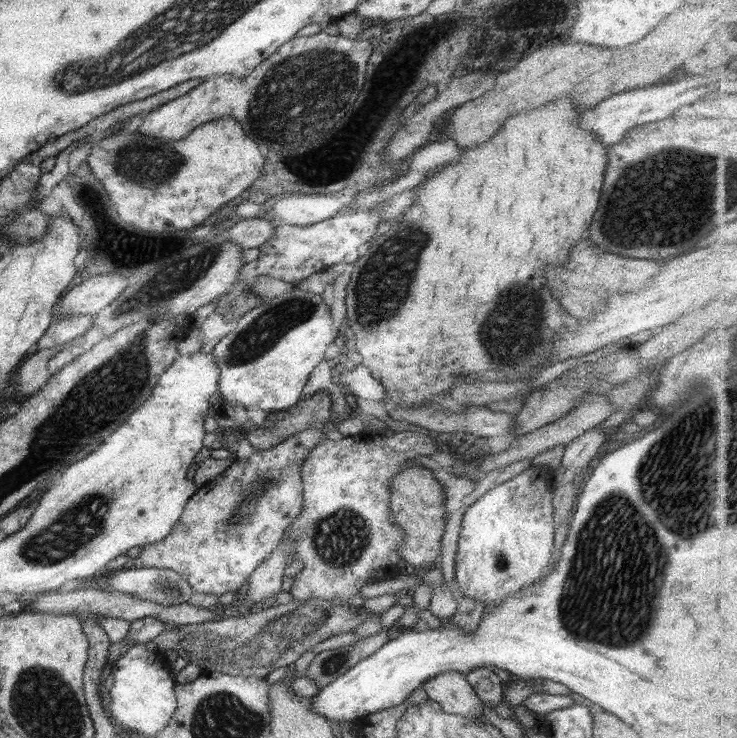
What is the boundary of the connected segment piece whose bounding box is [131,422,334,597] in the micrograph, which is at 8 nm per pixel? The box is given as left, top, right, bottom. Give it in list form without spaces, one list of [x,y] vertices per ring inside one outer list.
[[[333,422],[323,429],[304,429],[280,444],[266,450],[254,451],[249,458],[239,459],[216,479],[206,482],[188,499],[180,520],[172,532],[160,542],[142,546],[140,555],[131,561],[135,568],[174,570],[192,586],[193,593],[220,597],[228,592],[244,591],[252,572],[266,559],[283,539],[288,526],[298,518],[303,508],[303,480],[301,468],[308,452],[318,446]]]

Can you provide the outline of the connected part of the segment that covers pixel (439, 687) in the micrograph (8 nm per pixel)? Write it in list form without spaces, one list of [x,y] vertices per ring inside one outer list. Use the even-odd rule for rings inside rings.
[[[456,670],[440,672],[434,678],[428,678],[422,688],[427,692],[429,700],[440,704],[443,712],[462,714],[478,722],[485,720],[483,702],[466,679],[466,674]]]

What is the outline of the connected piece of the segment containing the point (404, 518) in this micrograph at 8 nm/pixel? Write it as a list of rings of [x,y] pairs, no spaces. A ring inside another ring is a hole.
[[[420,465],[400,471],[392,477],[390,484],[390,518],[404,530],[404,541],[397,554],[414,567],[436,568],[439,564],[435,563],[435,559],[441,558],[442,539],[446,531],[445,486],[433,476],[432,470]]]

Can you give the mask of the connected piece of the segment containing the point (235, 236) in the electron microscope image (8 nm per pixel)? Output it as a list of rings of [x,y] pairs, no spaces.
[[[268,213],[258,218],[243,219],[226,232],[226,239],[240,245],[242,250],[260,248],[272,238],[275,228],[272,224]]]

